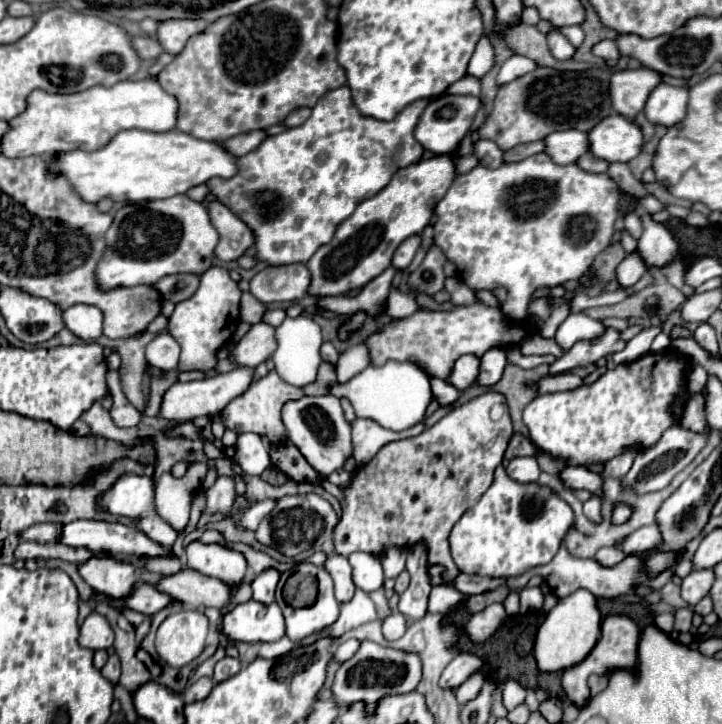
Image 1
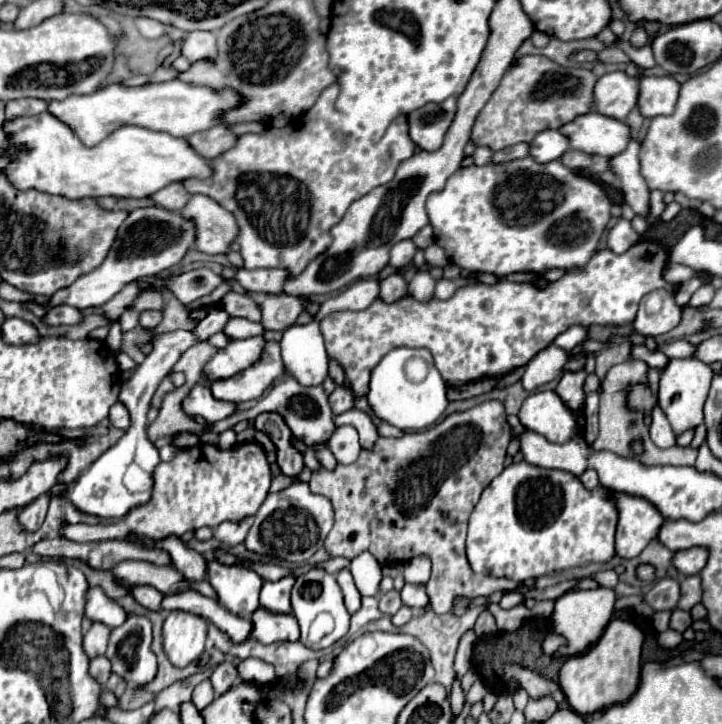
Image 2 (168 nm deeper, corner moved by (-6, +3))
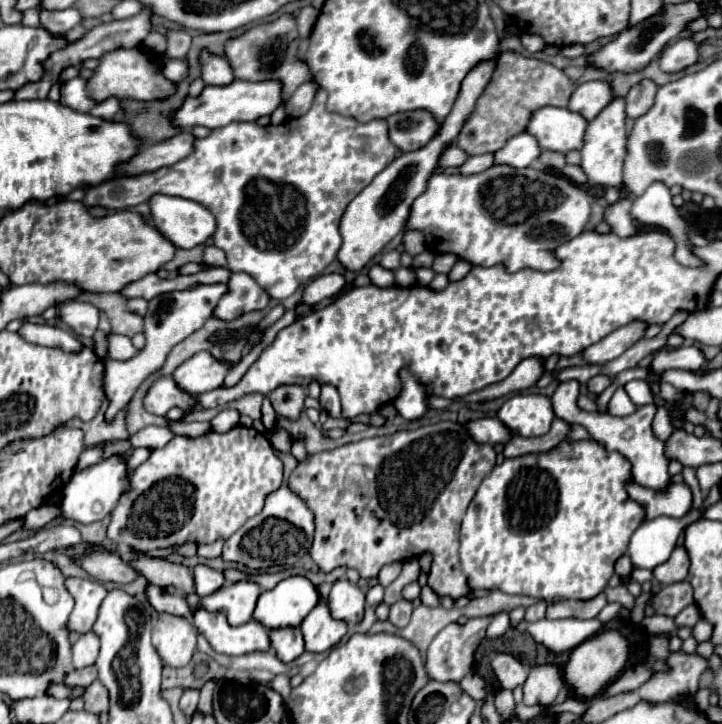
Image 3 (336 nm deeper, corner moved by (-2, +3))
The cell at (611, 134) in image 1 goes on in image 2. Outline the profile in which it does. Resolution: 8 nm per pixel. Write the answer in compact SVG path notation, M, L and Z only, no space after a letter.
M598 112L576 116L560 128L560 134L568 138L570 148L608 158L620 154L632 138L630 128L624 122L612 120Z

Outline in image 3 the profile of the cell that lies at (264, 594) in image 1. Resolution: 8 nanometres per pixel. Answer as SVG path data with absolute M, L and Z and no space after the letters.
M290 576L272 590L260 594L254 608L254 620L264 624L268 630L300 626L316 602L316 586L302 576Z

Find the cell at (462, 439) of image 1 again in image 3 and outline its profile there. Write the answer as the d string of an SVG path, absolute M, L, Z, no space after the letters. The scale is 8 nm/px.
M444 420L444 422L438 422L438 424L422 426L418 430L402 430L402 432L390 434L390 436L382 436L382 438L364 438L364 440L358 440L354 444L340 446L336 450L312 454L306 462L300 462L298 468L290 474L288 486L300 498L304 498L306 504L314 510L314 516L316 516L316 534L314 534L314 544L310 548L310 556L318 564L320 570L330 572L330 570L334 570L338 566L348 566L348 568L356 568L362 578L372 578L372 576L378 576L380 568L386 566L386 564L404 562L404 560L410 560L410 558L416 558L416 556L428 552L428 554L432 554L432 566L430 566L430 572L428 572L428 586L438 594L438 598L450 596L450 598L458 600L458 598L468 596L472 592L468 588L468 578L464 576L464 572L460 570L460 564L458 564L460 522L462 522L462 516L464 516L464 512L466 512L472 496L476 494L476 488L480 486L480 480L484 480L484 476L488 472L492 472L494 466L496 466L496 452L494 452L494 448L490 444L476 444L476 440L472 440L472 436L468 436L468 428L466 426L462 426L460 422Z

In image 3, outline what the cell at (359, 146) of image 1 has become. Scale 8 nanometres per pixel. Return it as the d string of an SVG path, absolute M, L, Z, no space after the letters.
M318 90L312 108L300 118L290 118L280 126L232 122L224 128L216 128L208 138L196 140L196 150L188 158L156 172L114 178L94 186L86 192L84 204L124 210L148 202L154 194L196 200L204 204L218 220L214 244L226 252L228 268L232 272L250 274L272 298L284 300L298 288L306 286L312 278L320 276L336 258L336 252L342 244L338 224L344 208L396 158L398 148L392 144L392 140L388 140L386 120L374 120L370 124L356 122L352 128L348 128L346 118L349 117L328 112L326 92Z

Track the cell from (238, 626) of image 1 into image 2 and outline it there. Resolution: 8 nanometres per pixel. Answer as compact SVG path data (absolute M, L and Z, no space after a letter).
M258 608L252 614L252 622L254 622L252 638L256 638L262 644L300 640L300 628L292 614L272 616L272 612L264 612L264 608Z

